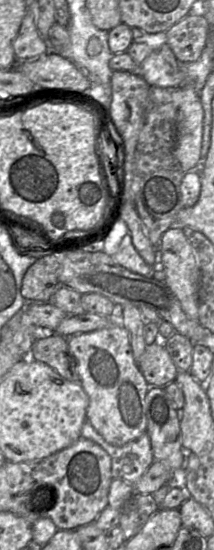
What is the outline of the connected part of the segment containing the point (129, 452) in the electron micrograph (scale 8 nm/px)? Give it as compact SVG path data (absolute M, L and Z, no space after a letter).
M86 420L81 428L81 437L100 445L111 457L113 479L134 484L154 462L150 438L147 432L122 446L106 442Z

